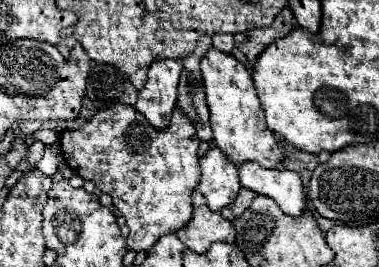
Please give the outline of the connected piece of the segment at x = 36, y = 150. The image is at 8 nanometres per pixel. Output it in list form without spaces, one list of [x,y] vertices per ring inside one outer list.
[[[36,140],[36,142],[30,146],[28,156],[26,156],[26,160],[28,160],[30,168],[34,168],[34,166],[36,166],[36,162],[42,158],[42,152],[44,152],[44,144],[42,144],[40,140]]]

